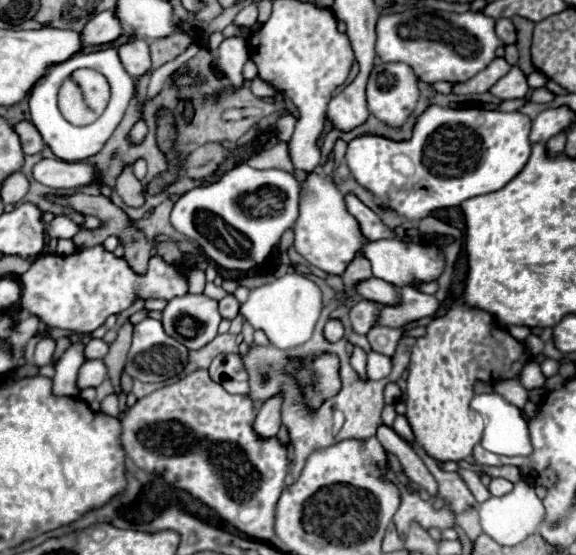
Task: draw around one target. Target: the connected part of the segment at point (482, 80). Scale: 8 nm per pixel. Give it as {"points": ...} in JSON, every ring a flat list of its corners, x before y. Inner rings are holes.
{"points":[[494,58,488,68,478,72,472,80,460,82,452,86,452,94,476,94,476,92,488,92,490,86,494,86,506,72,510,70,510,64,504,58]]}

